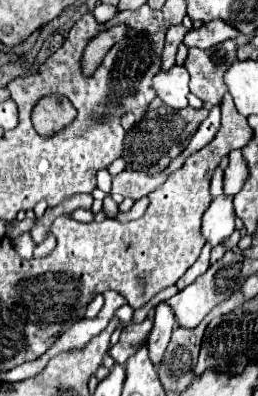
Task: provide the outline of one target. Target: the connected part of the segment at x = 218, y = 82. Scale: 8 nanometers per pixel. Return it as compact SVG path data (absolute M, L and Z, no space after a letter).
M236 39L210 49L188 49L184 67L190 71L190 91L208 105L220 105L226 93L224 73L236 61Z

